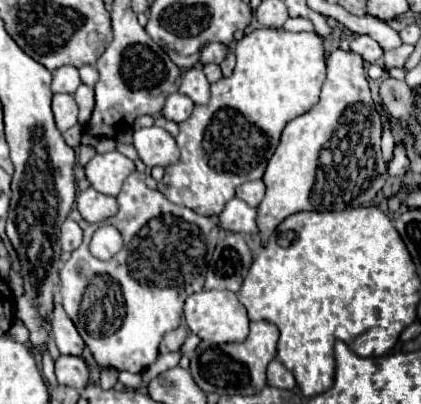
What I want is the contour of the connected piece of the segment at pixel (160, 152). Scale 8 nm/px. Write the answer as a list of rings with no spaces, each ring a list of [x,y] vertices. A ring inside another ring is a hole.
[[[146,127],[134,131],[134,147],[146,167],[168,167],[180,159],[178,145],[162,127]]]

